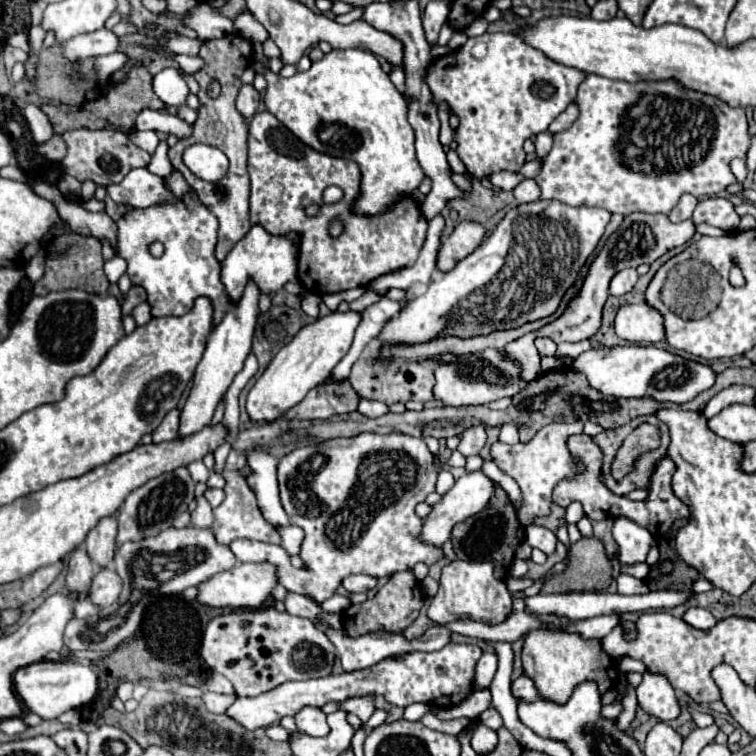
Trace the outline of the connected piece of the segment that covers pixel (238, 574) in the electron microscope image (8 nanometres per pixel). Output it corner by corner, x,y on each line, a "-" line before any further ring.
237,564
231,570
223,570
215,576
211,576
209,580
201,582
197,586
199,594
197,594
197,602
205,604
205,606
213,606
213,608
249,608
255,610
259,608
267,596
271,594
271,590
275,588
277,580
275,580
275,568
271,564

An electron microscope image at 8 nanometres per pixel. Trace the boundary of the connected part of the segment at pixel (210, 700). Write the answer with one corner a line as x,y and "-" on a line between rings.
205,690
201,698
203,698
207,710
213,712
213,714
223,714
223,712
233,704
233,700
235,700
235,696
217,694
217,692
209,692
209,690

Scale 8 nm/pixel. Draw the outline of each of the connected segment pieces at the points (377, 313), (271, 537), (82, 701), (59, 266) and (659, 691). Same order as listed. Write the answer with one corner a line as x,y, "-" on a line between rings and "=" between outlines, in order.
379,300
371,306
367,306
363,310
363,320
357,328
357,334
355,334
355,340
353,340
353,346
349,348
347,356
333,368
333,378
347,378
349,372
351,372
351,366
357,362
359,354
363,352
363,348
381,334
383,326
401,312
401,306
399,302
393,302
393,300
=
231,450
229,452
229,458
227,458
227,466
223,470
223,478
227,480
225,484
225,500
221,502
221,506
217,506
213,510
215,514
215,522
213,522
213,532
217,534
217,540
219,542
225,542
225,544
231,544
231,540
235,538
253,538
253,540
263,540
263,542
271,542
271,544
279,544
279,534
277,530
265,522
265,518
261,516
259,512
259,506
257,506
257,498
253,494
253,490
247,486
245,478
239,474
239,468
245,466
245,456
237,450
=
41,660
41,662
29,664
25,668
19,668
13,680
15,680
15,690
21,696
23,704
31,712
39,714
43,720
57,718
59,714
63,714
71,708
87,706
95,698
97,686
99,686
97,670
93,666
81,664
77,660
59,660
59,662
=
65,234
59,236
55,242
51,242
49,252
65,252
57,258
47,258
45,274
35,284
35,294
45,296
53,290
67,290
67,288
81,288
91,294
105,294
109,288
109,280
103,272
103,258
101,258
101,242
91,236
79,236
79,234
=
645,672
643,682
637,686
637,702
647,714
663,722
675,720
681,714
679,698
665,674

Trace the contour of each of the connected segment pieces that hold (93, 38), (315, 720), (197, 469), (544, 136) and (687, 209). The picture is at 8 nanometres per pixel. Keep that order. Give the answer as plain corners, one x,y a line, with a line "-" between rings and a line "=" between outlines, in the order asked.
101,28
89,34
81,34
69,42
63,44
63,54
69,60
79,60
85,56
101,56
101,54
111,54
117,52
121,46
121,40
115,36
113,30
=
305,706
295,714
297,730
309,736
325,736
329,732
329,726
325,722
325,714
321,708
=
201,460
189,464
189,474
191,474
191,478
193,478
195,482
207,482
207,478
209,478
209,470
203,466
=
549,130
537,134
535,138
535,146
537,146
537,158
543,158
549,150
551,150
551,144
553,144
553,134
=
683,194
681,200
677,202
677,206
667,214
667,218
669,218
671,222
689,220
691,214
693,214
693,210
695,210
695,206
697,206
697,198
691,196
691,194

